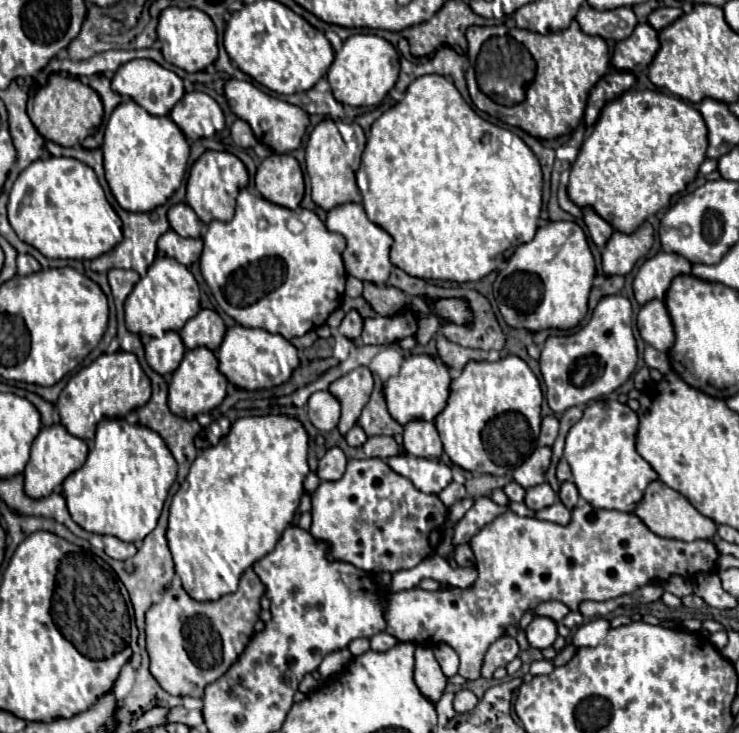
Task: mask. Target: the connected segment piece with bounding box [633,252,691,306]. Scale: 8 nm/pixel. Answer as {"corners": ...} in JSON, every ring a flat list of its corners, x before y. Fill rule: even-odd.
{"corners":[[659,252,653,258,647,258,633,282,633,292,637,302,643,306,653,298,663,298,671,280,679,274,689,274,691,264,679,254]]}

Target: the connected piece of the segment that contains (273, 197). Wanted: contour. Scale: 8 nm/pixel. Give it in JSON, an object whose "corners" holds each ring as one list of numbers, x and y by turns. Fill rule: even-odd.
{"corners":[[289,154,267,156,257,168,255,188,265,200,297,210,305,188,299,162]]}

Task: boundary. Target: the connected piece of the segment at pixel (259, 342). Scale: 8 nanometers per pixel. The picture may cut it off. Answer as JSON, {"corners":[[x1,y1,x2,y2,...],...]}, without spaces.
{"corners":[[235,324,227,330,223,344,217,350,219,372,225,378,243,390,261,390,261,388,275,388,285,384,293,370,299,366,297,348,279,334,271,334,261,328,245,328]]}

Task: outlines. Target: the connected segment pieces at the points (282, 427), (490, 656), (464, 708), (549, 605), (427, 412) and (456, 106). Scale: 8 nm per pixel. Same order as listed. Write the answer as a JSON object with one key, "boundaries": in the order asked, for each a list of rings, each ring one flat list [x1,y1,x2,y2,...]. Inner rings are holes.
{"boundaries":[[[245,416,239,418,227,436,195,458,187,480,179,486,169,508,167,546,183,590,197,602,213,602,237,590,241,574,259,558,273,552,283,530,291,524,303,496,307,466,307,432,289,416]],[[503,636,497,642,493,642,483,658,483,666,481,666,481,676,483,678,493,678,495,668,499,666,507,666,515,656,519,654,519,646,517,640,511,636]],[[463,688,463,690,459,690,459,692,455,694,455,702,453,702,455,712,467,714,467,712,471,712,471,710,475,708,475,704,477,704,477,696,475,696,471,690]],[[551,600,551,602,543,602,537,606,535,610,537,616,547,616,555,622,561,622,567,614,569,614,569,608,563,604,563,602,557,602,557,600]],[[417,354,417,356,407,356,401,364,401,370,397,376,389,378,385,382,385,402,389,408,389,414,405,426,411,420,435,420,435,416,445,408,447,396,449,396,449,384,451,376,445,364,437,362,431,356]],[[427,74,411,82,407,88,403,100,389,108,385,114,381,114,369,132,367,146,361,156,361,163,356,172,356,181,369,181,369,190,363,195,362,205,369,220,381,226,385,232,391,234,393,238,393,248,391,248,391,262,393,266,401,268,409,276,423,278,423,280,449,280,449,282,475,282,487,276,497,268,497,262,505,256,507,250,511,250,515,244,523,244,533,240,537,232,537,220,542,210,542,186,543,175,539,160,531,152,531,148,511,130,495,126,487,120,483,120,475,110,463,100,455,84,443,76,437,74]]]}

